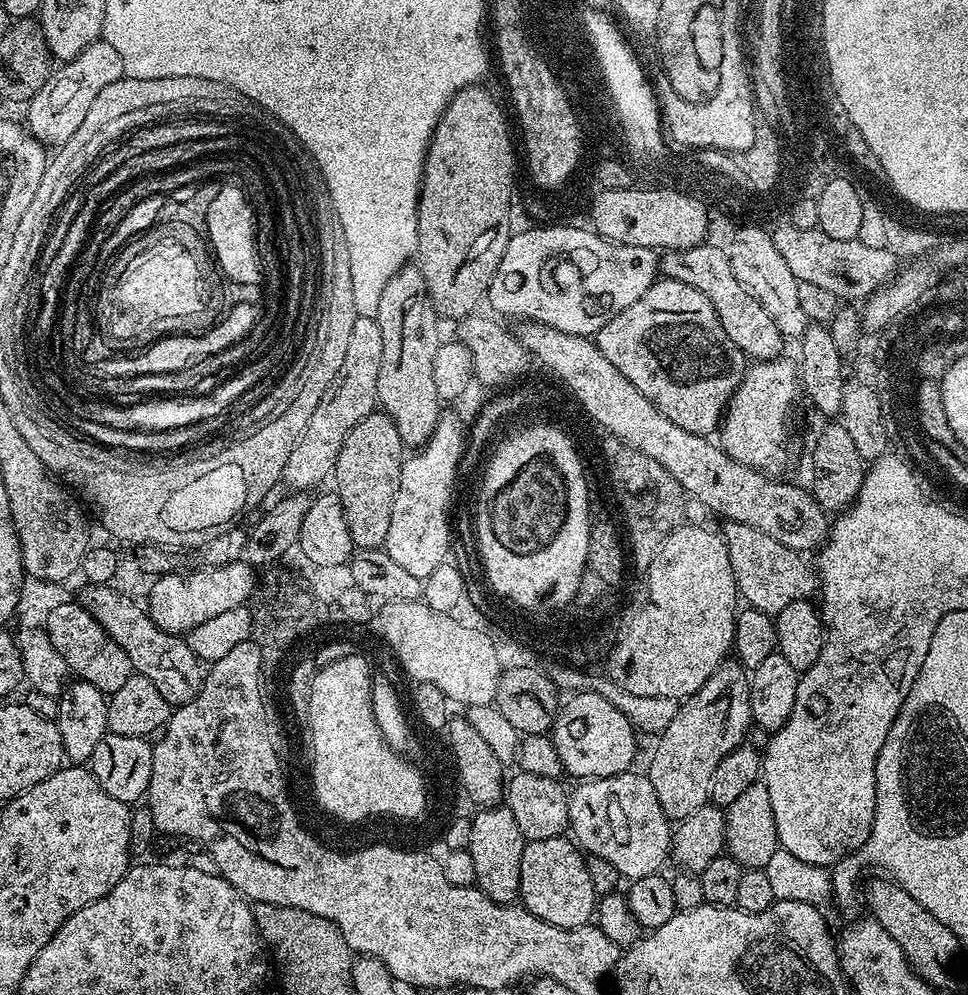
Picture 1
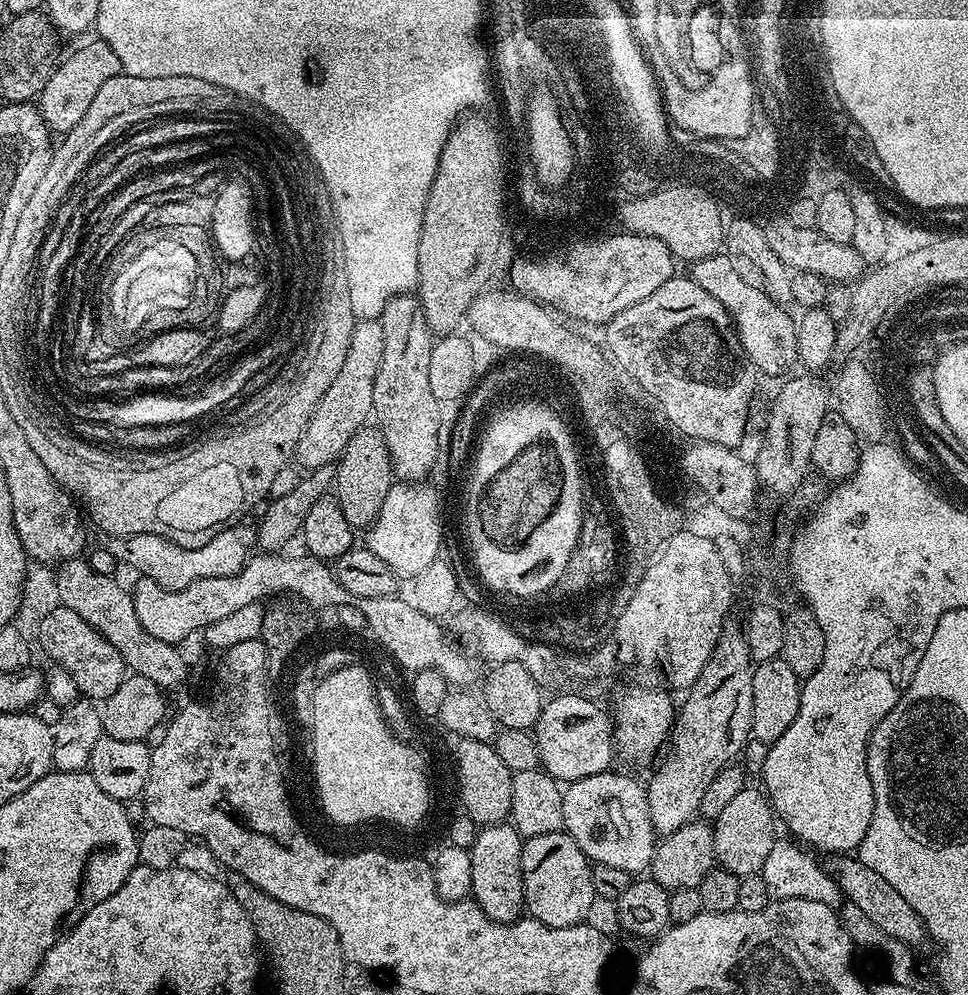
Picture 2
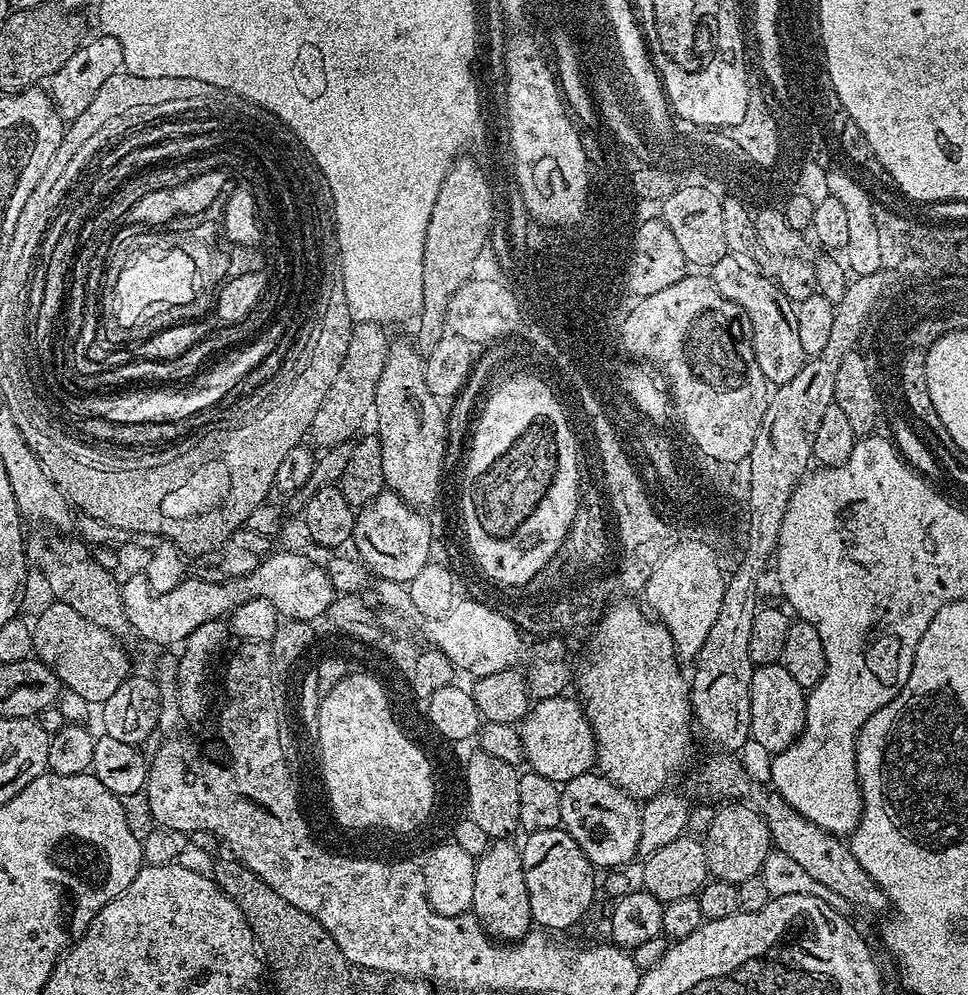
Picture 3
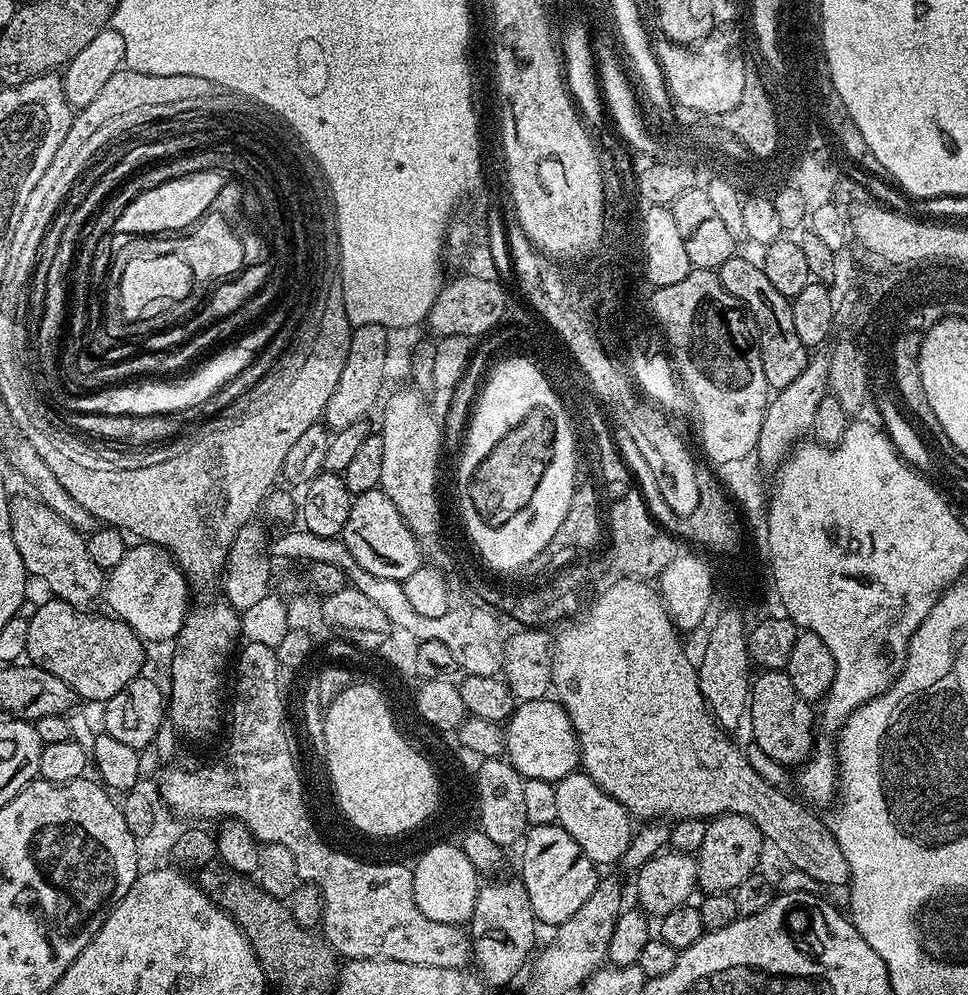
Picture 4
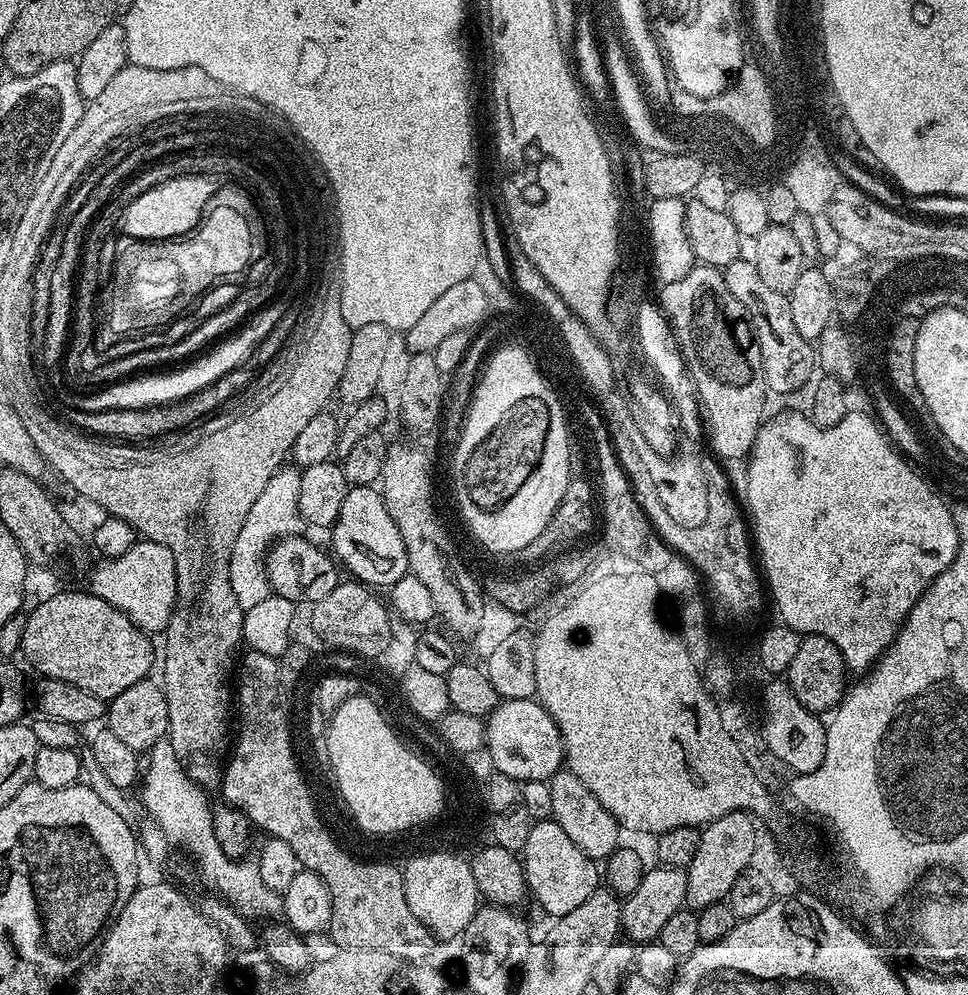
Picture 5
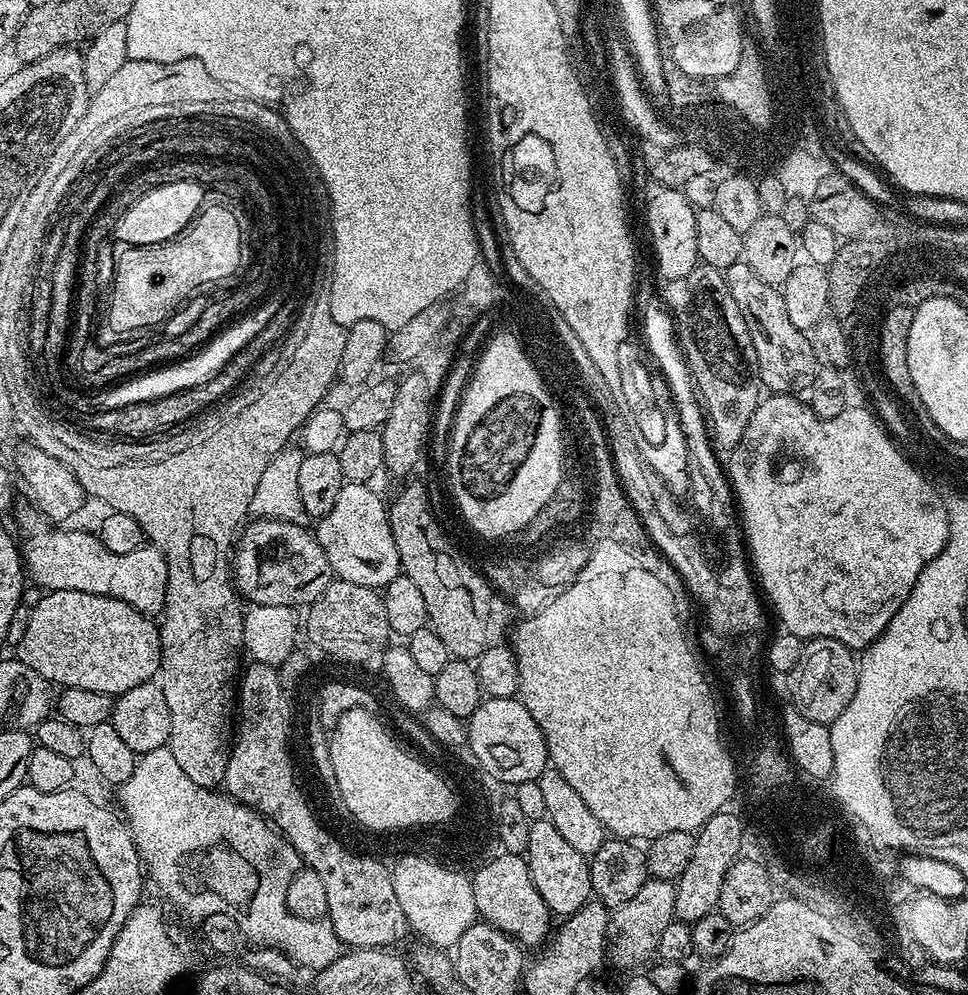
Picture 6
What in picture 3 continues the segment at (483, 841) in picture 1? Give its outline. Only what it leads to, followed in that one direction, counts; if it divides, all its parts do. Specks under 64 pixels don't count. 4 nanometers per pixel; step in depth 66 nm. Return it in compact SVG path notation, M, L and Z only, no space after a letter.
M508 838L493 839L488 849L478 857L474 870L474 898L470 911L485 932L497 942L520 940L533 927L520 848L512 842Z

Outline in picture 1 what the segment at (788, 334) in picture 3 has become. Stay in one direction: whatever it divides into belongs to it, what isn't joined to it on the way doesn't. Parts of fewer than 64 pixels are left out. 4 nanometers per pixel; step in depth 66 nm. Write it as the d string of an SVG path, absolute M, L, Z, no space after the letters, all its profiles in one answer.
M711 242L698 246L690 246L679 250L668 250L662 256L662 272L667 279L686 282L686 286L694 286L694 290L702 290L706 298L710 298L710 306L718 314L722 322L722 330L730 334L730 342L744 352L749 361L774 360L781 355L786 339L775 325L774 319L762 308L747 288L738 282L730 259Z

